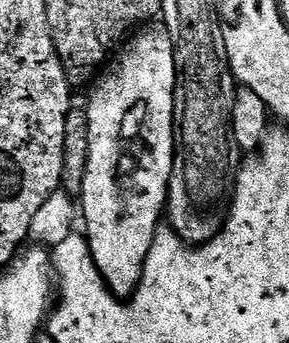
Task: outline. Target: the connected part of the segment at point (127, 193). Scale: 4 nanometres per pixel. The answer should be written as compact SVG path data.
M156 26L141 27L119 49L120 57L116 61L113 59L99 73L100 81L96 85L93 83L92 92L87 93L88 117L90 118L88 127L90 158L82 193L82 224L83 227L84 224L88 227L86 229L88 245L100 277L104 279L108 289L117 298L131 297L140 284L144 263L150 254L150 246L154 242L156 230L161 227L162 217L166 212L168 183L172 177L172 163L176 153L174 42L170 38L167 28L152 27Z

